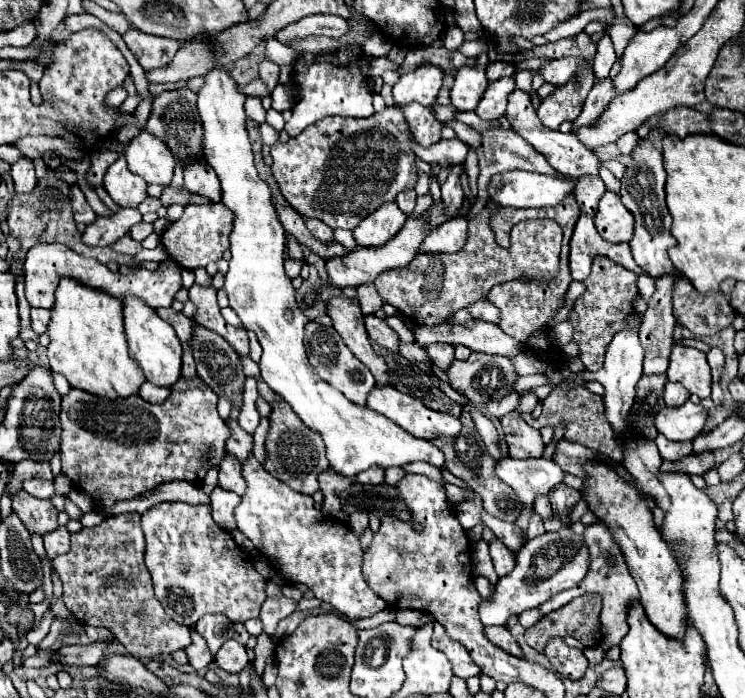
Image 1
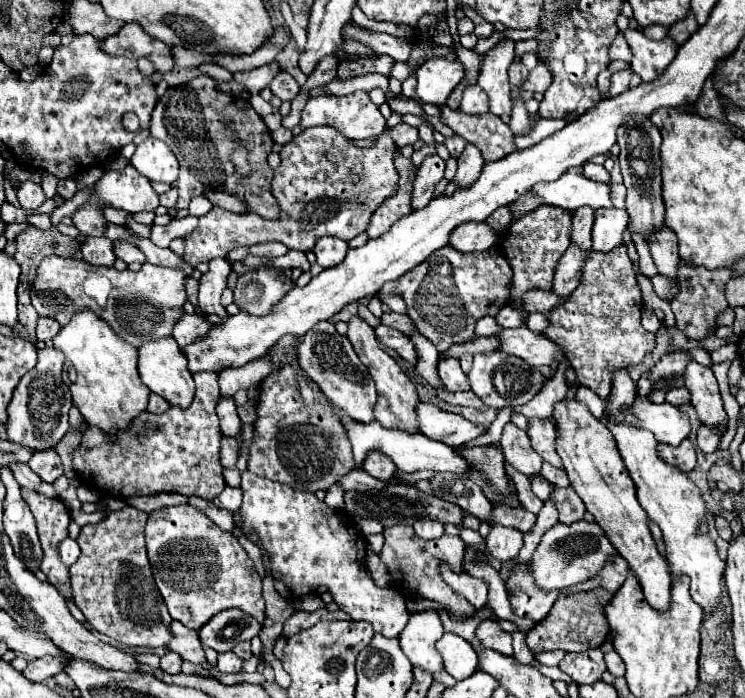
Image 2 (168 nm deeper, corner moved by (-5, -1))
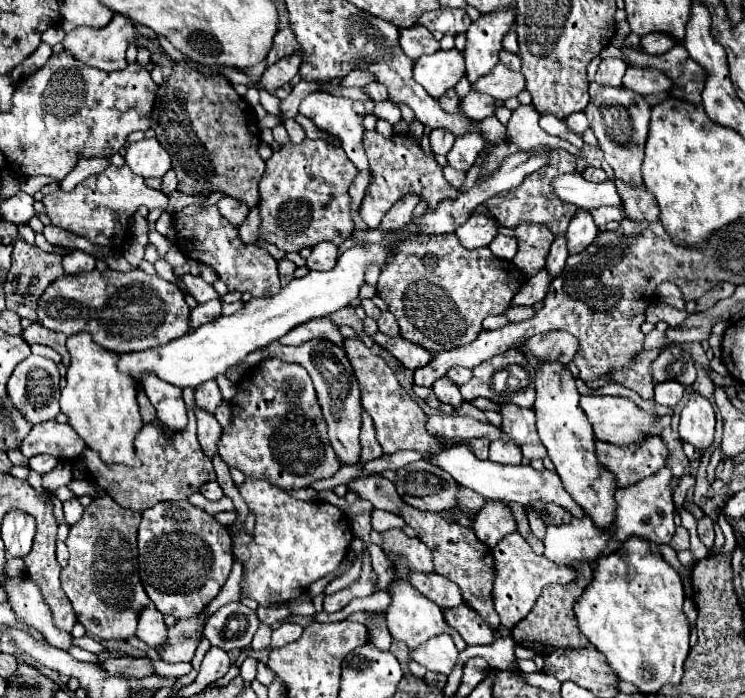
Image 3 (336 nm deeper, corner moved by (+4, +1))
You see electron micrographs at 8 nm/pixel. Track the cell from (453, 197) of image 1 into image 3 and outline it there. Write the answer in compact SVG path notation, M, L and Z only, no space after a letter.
M463 135L455 139L453 149L447 153L447 161L455 171L469 171L477 153L485 147L481 135Z

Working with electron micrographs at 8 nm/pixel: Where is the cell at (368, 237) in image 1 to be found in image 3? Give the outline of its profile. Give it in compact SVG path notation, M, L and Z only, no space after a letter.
M365 131L363 145L369 157L373 177L361 201L359 215L369 229L377 229L383 215L393 207L393 203L397 203L409 193L415 193L421 199L425 199L429 207L433 207L433 203L439 203L439 199L445 199L445 197L453 199L453 195L457 195L457 189L445 181L441 165L435 161L435 157L425 155L421 147L411 141L409 135L393 135L393 139L385 139L377 131Z

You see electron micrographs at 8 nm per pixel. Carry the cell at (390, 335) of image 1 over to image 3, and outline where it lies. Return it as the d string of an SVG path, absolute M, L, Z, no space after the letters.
M375 333L373 335L373 341L379 343L381 347L385 347L393 357L397 357L407 369L419 369L423 367L425 363L429 363L431 359L431 353L425 351L423 347L415 345L415 343L409 343L401 337L387 337L383 333Z

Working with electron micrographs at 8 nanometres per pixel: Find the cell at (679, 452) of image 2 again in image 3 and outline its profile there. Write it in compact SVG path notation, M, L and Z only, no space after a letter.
M659 435L629 445L597 443L597 457L617 477L617 487L629 487L655 475L669 461L669 449Z

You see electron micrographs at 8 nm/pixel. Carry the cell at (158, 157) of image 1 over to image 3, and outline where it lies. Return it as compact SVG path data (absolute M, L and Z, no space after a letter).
M155 137L135 141L127 147L125 163L135 175L141 177L163 177L171 169L169 153L159 145Z

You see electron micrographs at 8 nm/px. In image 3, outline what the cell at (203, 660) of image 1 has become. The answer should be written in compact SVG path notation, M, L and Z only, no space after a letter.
M153 603L141 613L137 637L143 639L151 649L163 649L167 643L167 625L157 607L153 607Z

